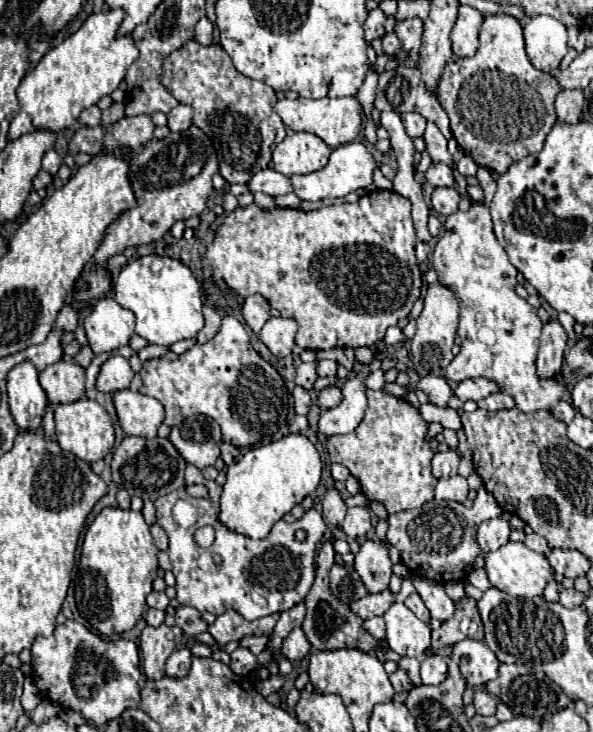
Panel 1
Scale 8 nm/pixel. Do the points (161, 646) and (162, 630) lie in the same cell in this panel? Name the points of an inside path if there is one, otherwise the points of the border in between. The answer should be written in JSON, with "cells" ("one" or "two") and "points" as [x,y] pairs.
{"cells":"one","points":[[161,638]]}

